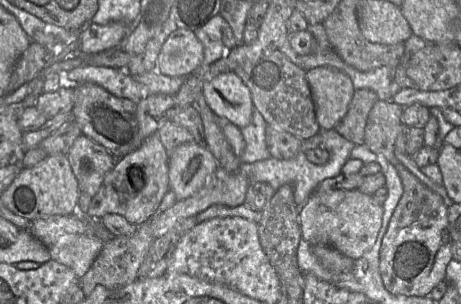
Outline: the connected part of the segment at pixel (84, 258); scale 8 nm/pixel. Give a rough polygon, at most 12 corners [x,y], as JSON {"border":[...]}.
{"border":[[80,235],[52,246],[51,259],[82,278],[104,242]]}

